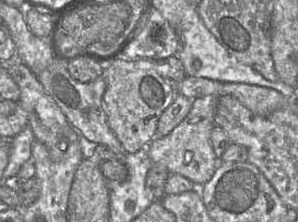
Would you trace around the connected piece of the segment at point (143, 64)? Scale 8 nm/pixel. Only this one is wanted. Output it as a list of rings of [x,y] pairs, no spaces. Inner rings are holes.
[[[119,58],[105,66],[106,90],[103,103],[107,122],[125,153],[135,153],[147,149],[155,138],[158,120],[163,111],[174,101],[176,90],[173,89],[156,70],[157,62],[153,59]]]

